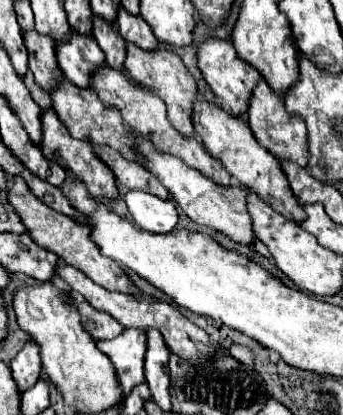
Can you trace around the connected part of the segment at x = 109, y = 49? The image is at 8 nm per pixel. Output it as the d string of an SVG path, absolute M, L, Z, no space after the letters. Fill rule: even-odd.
M94 17L92 35L106 55L106 65L110 65L114 69L124 69L122 63L124 63L124 53L126 53L126 49L124 49L126 41L122 41L118 29L114 25L110 25L108 21L104 21L102 17Z

